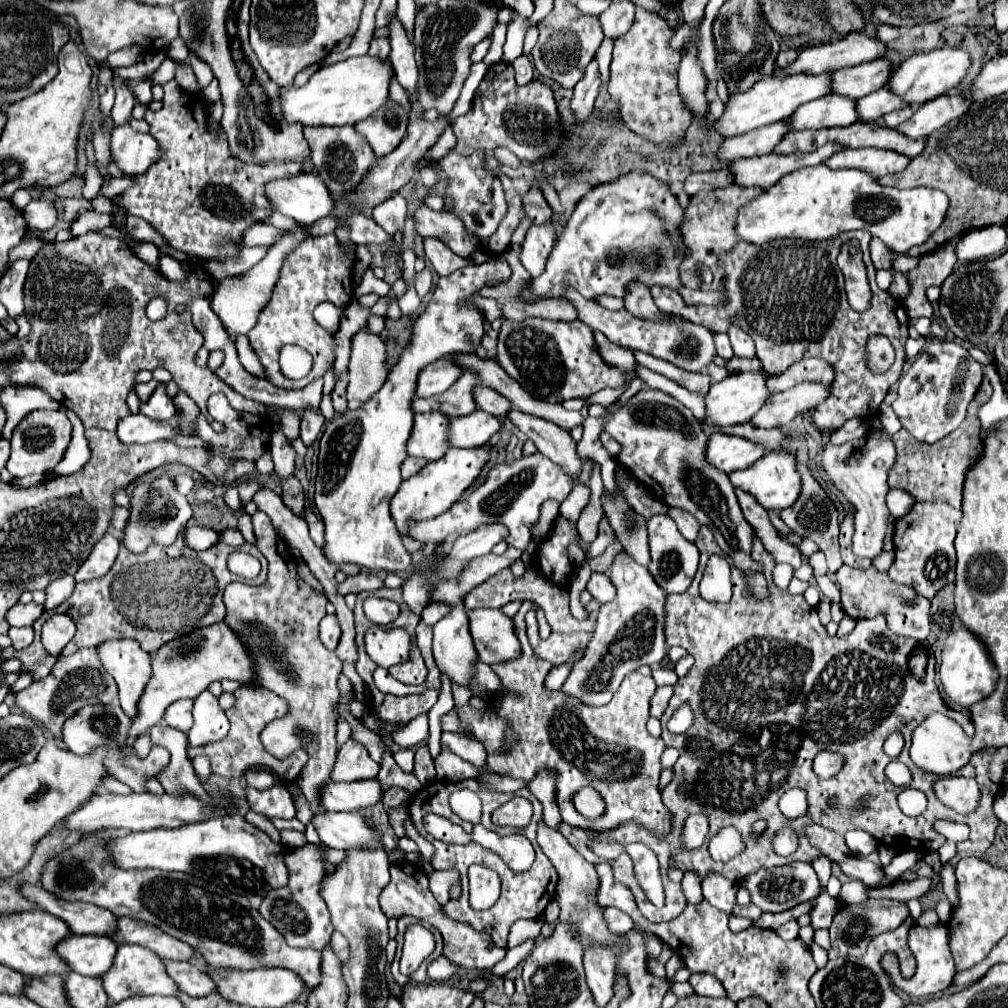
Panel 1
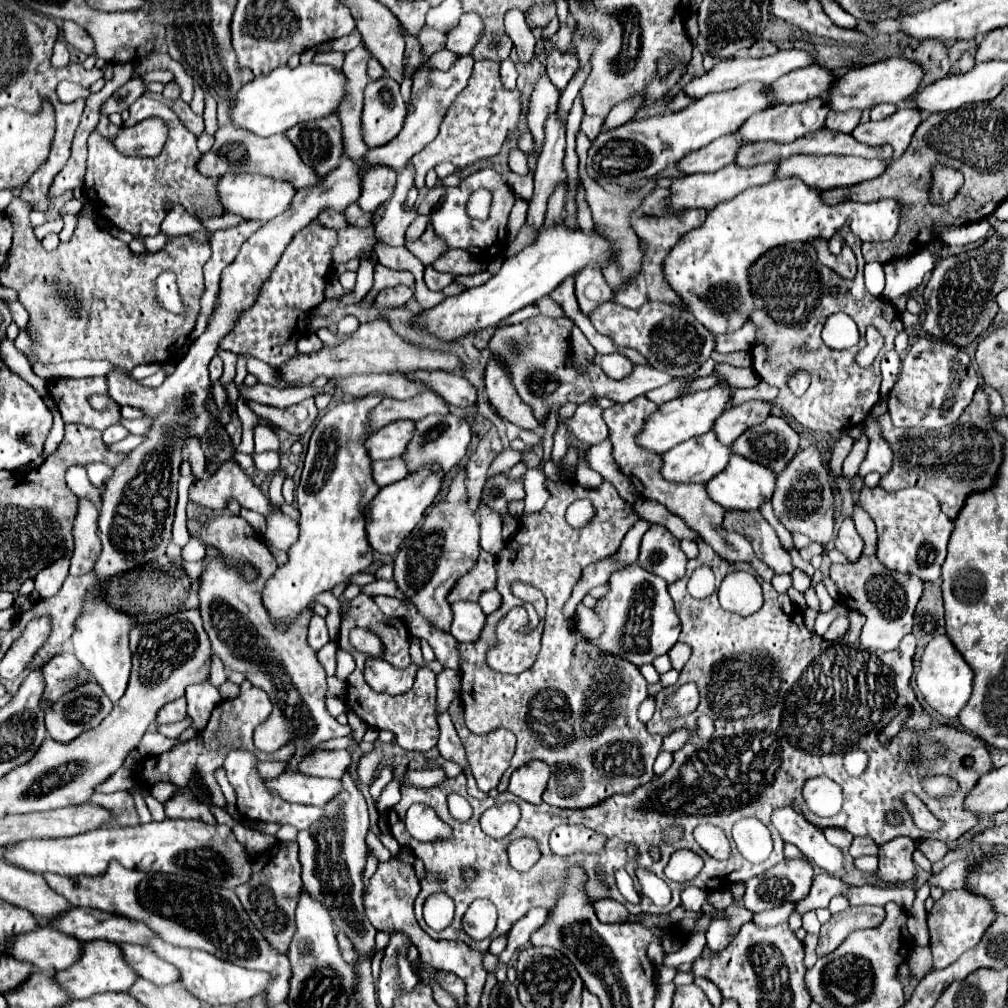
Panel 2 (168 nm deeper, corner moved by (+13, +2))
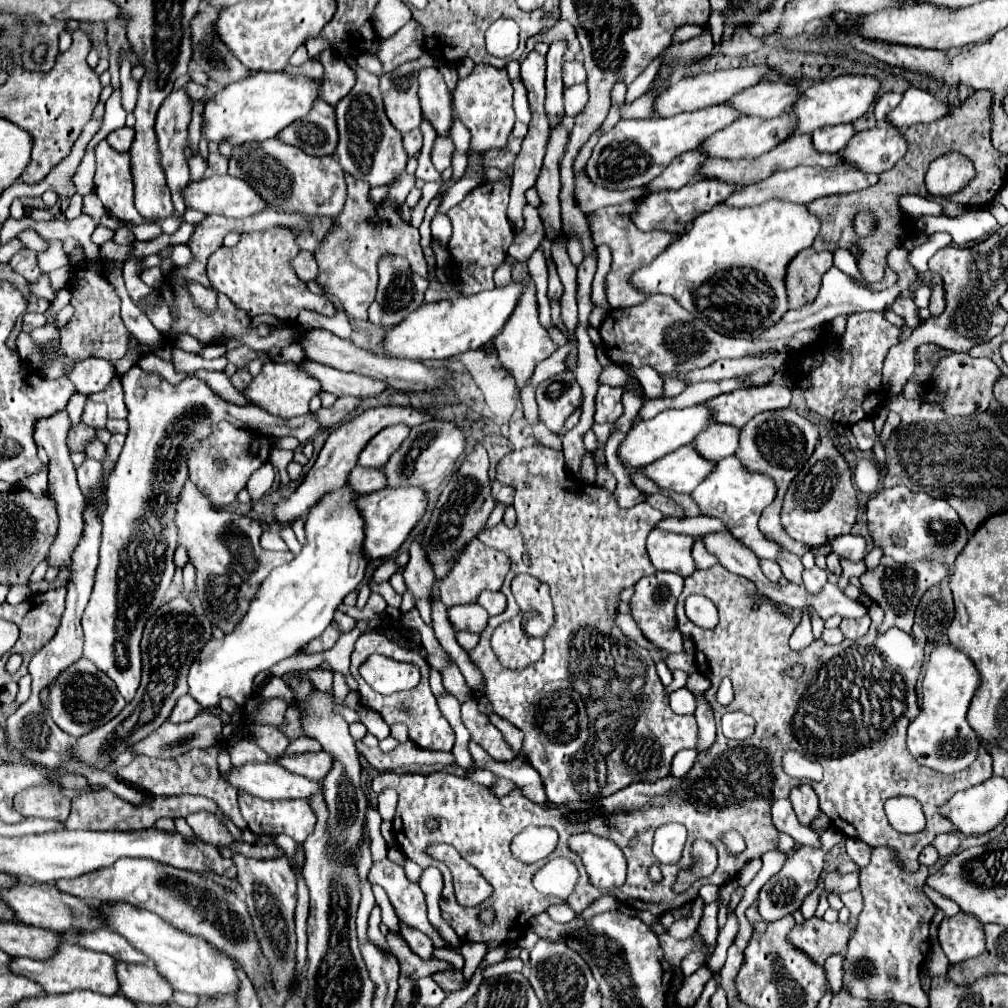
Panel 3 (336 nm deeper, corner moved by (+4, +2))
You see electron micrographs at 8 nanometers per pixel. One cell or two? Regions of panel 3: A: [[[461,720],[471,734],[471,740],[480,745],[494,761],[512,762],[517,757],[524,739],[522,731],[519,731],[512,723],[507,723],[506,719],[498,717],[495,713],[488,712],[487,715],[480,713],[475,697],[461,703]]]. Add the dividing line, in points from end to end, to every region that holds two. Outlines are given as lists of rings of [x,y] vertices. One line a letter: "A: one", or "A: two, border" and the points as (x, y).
A: two, border (488, 714), (487, 718), (499, 730), (505, 741), (517, 752)

